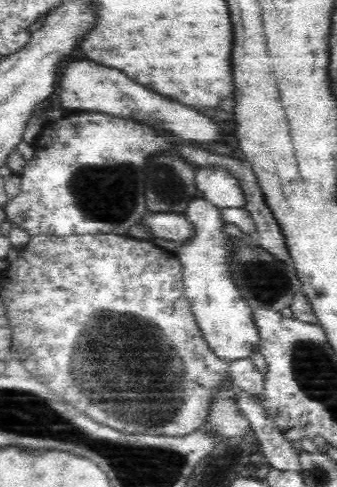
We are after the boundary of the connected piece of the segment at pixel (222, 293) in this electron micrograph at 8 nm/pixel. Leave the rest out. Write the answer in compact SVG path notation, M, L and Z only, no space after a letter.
M198 197L190 201L185 215L191 224L196 224L197 237L193 243L180 245L176 256L182 267L185 295L202 339L220 361L250 359L258 350L258 329L252 321L251 308L226 273L226 249L222 240L227 234L221 230L220 209Z

